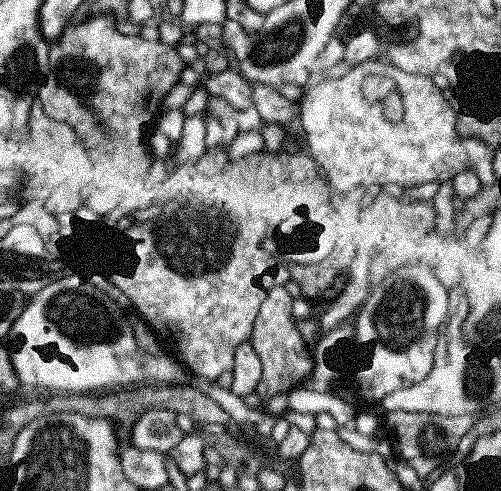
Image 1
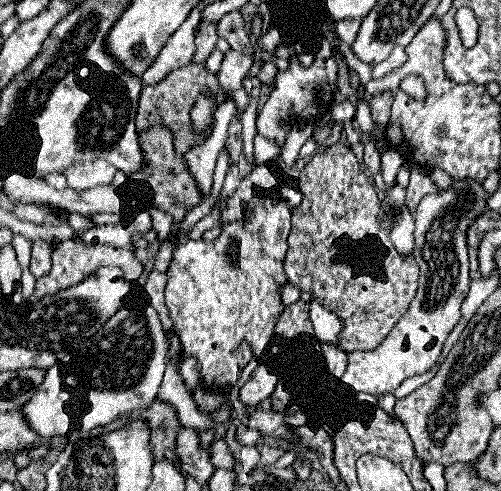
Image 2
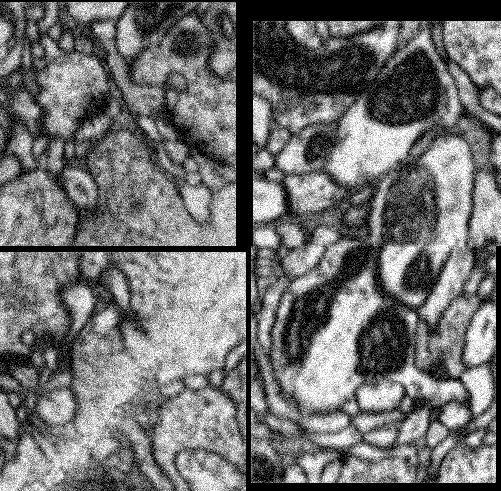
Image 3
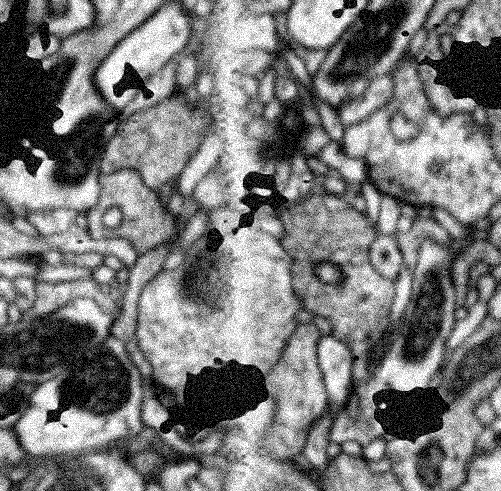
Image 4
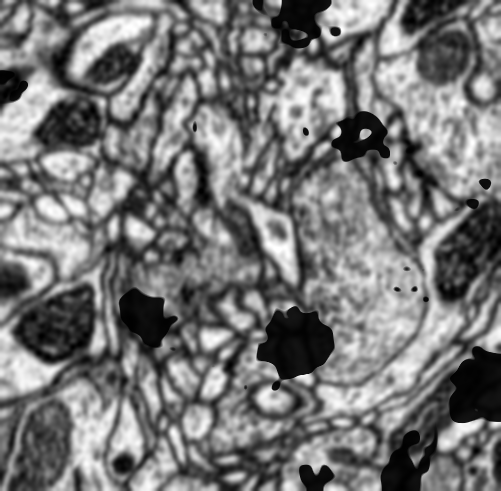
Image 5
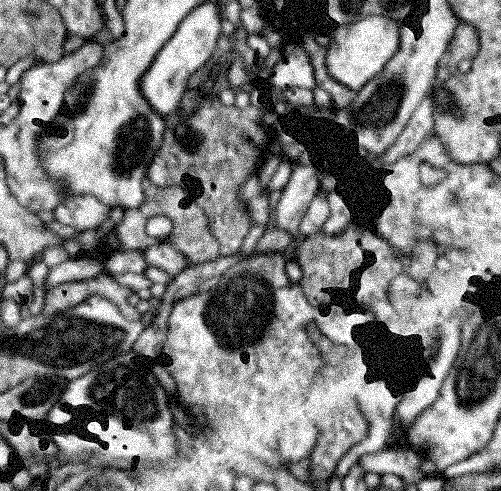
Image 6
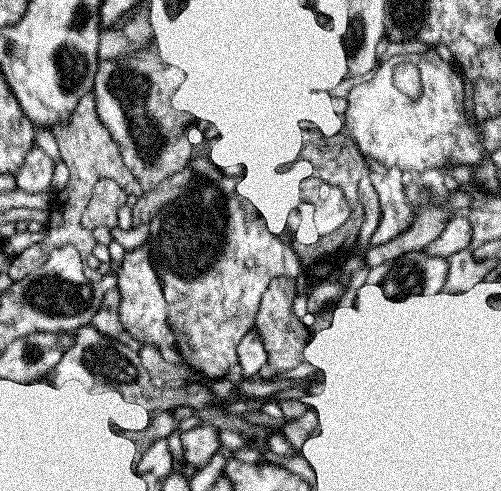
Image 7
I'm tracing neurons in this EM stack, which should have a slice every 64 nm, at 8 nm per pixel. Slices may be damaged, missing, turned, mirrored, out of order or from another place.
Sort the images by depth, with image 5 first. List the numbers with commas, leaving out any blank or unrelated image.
5, 3, 2, 4, 6, 1, 7

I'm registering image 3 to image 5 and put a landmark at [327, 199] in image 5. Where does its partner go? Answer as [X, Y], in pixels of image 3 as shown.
[122, 163]

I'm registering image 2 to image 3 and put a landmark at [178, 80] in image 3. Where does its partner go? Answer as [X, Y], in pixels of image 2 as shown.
[416, 78]

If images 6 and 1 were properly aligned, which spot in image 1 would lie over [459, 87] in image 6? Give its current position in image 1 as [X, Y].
[379, 15]

